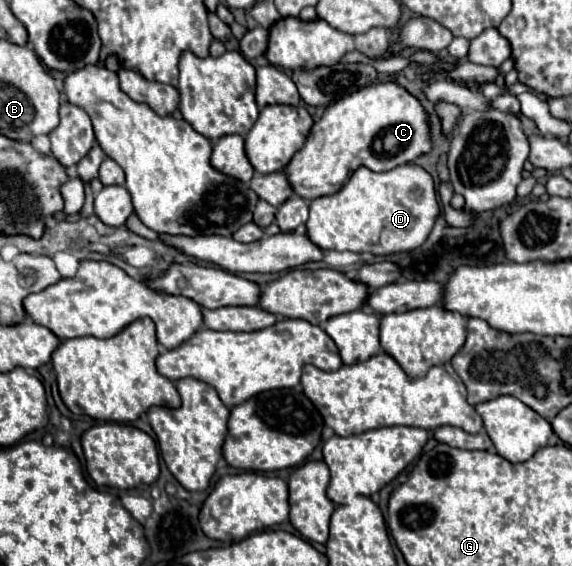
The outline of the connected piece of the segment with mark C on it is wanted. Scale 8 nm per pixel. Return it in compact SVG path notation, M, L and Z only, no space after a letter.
M394 82L370 84L338 102L330 104L322 118L312 124L304 146L284 166L292 192L304 200L336 194L350 174L366 166L374 172L386 172L408 164L430 150L428 116L420 102Z

